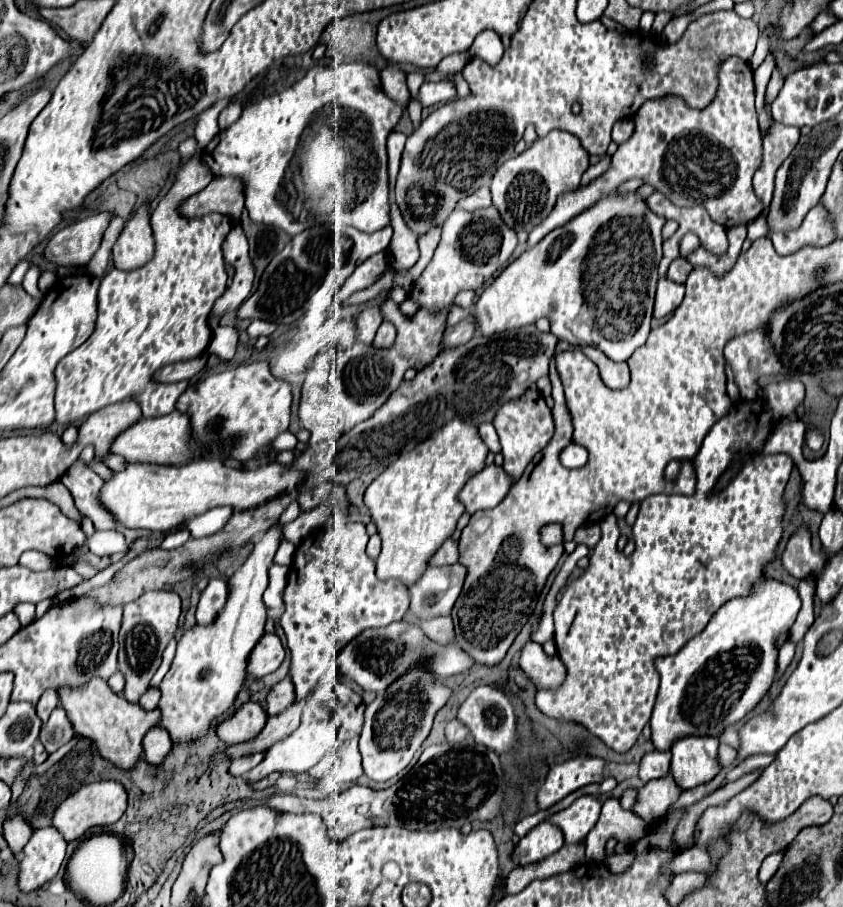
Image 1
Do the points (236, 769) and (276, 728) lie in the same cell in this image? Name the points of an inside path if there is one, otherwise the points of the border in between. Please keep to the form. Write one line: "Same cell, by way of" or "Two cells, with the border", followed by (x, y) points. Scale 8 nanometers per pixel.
Two cells, with the border (232, 759), (238, 759), (239, 757), (252, 755), (253, 753), (266, 752)

